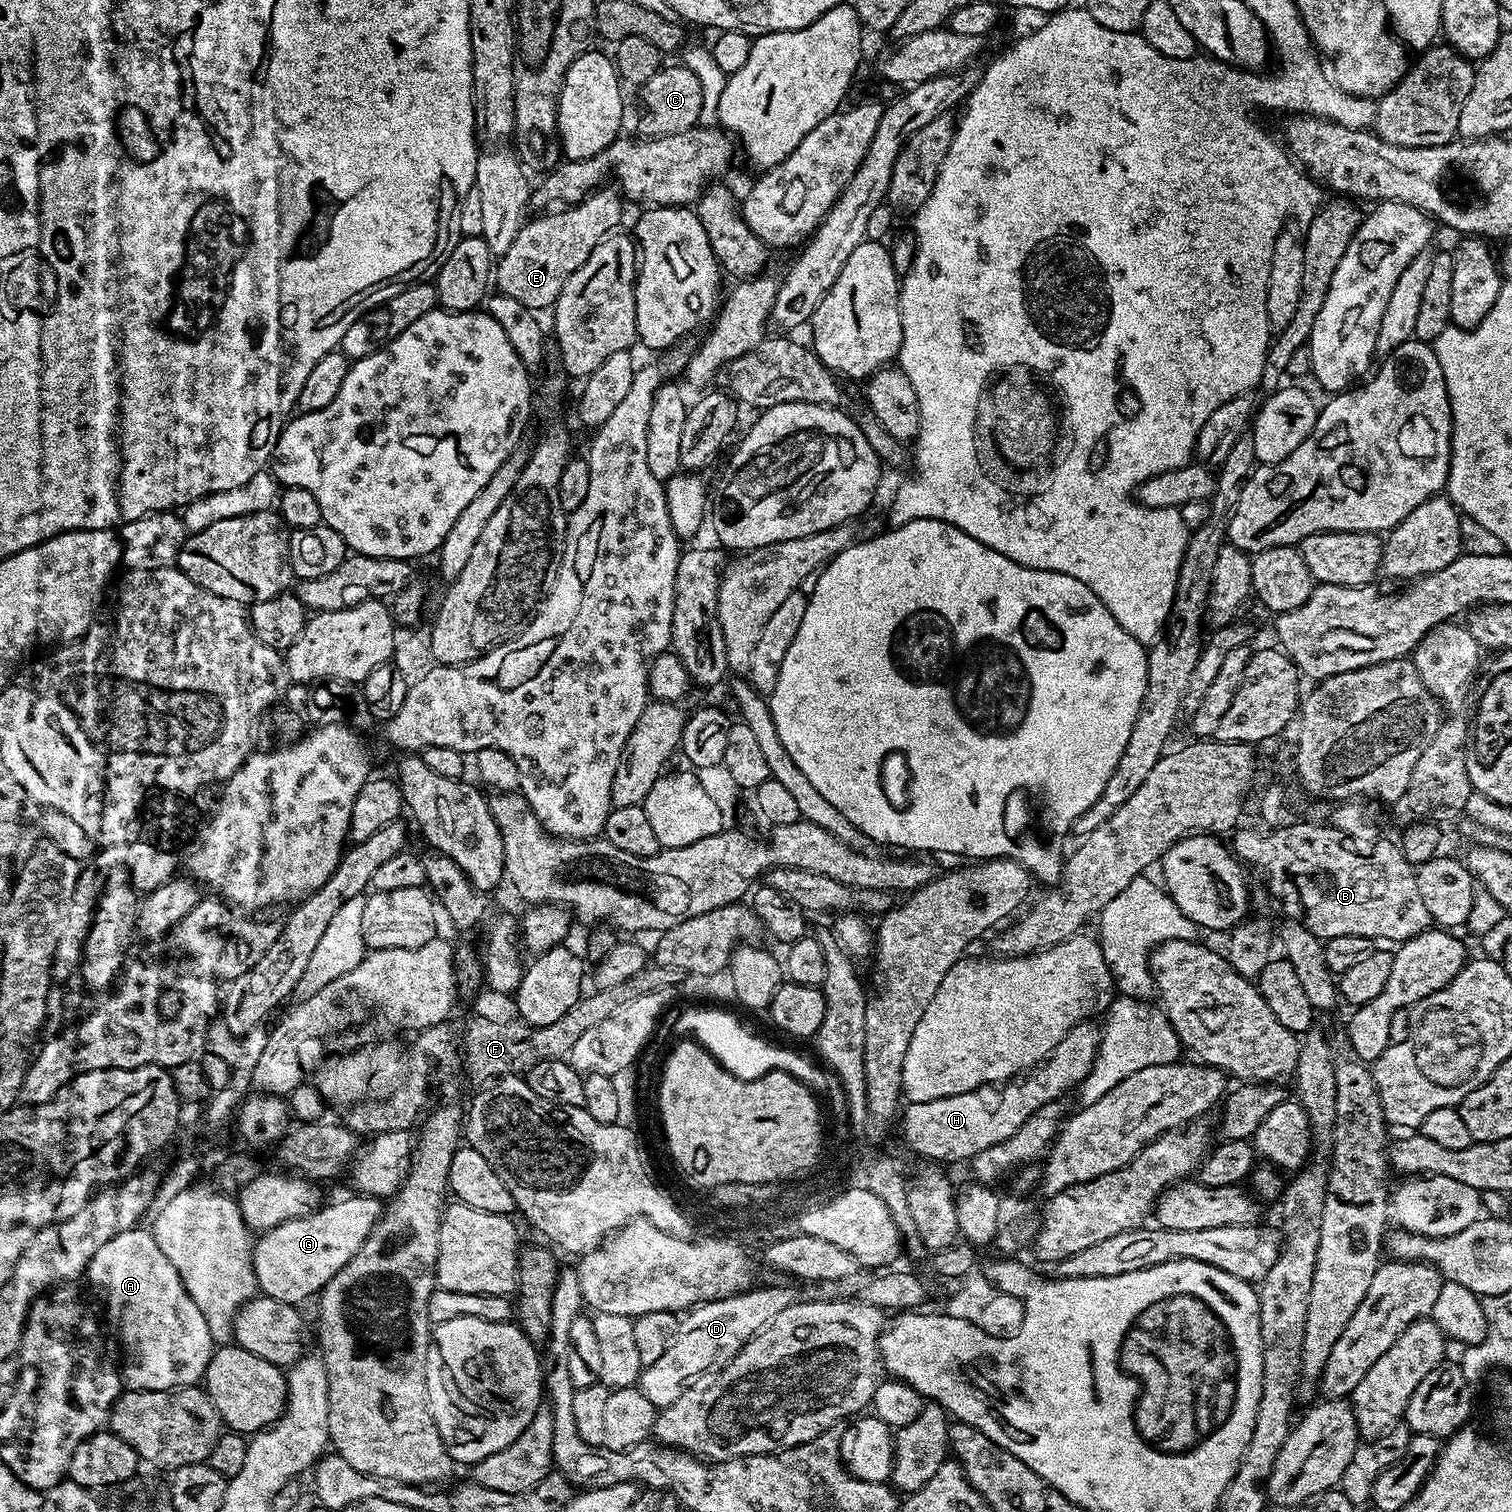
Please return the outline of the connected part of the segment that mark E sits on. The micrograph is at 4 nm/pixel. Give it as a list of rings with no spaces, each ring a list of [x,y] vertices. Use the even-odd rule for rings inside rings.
[[[601,187],[578,205],[532,218],[536,220],[529,219],[521,227],[518,238],[514,238],[510,250],[495,261],[495,291],[533,310],[551,309],[558,294],[562,294],[562,286],[566,286],[566,278],[594,254],[594,246],[619,229],[616,227],[620,224],[625,201],[615,187],[608,187]]]

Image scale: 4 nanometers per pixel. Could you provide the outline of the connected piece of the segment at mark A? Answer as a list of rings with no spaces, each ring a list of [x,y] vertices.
[[[137,1226],[110,1238],[106,1246],[100,1247],[98,1254],[88,1263],[86,1280],[97,1284],[104,1291],[108,1303],[108,1316],[116,1323],[120,1344],[124,1347],[122,1360],[122,1380],[129,1389],[170,1390],[190,1388],[199,1385],[208,1369],[214,1351],[214,1341],[202,1310],[190,1298],[170,1259],[162,1254],[147,1227]]]

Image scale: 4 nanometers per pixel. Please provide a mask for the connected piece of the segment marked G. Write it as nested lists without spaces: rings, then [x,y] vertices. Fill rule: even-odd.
[[[351,1194],[345,1200],[336,1200],[333,1204],[325,1203],[316,1209],[315,1212],[305,1216],[295,1216],[293,1220],[284,1220],[278,1226],[269,1228],[267,1232],[261,1232],[255,1237],[252,1245],[252,1268],[256,1275],[258,1289],[263,1295],[270,1298],[278,1298],[287,1304],[303,1305],[303,1300],[315,1297],[358,1254],[362,1242],[370,1234],[370,1230],[380,1219],[382,1204],[375,1196],[361,1196]]]

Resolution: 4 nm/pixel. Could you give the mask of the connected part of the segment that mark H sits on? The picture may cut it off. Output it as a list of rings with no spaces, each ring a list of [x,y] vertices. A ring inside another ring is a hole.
[[[1088,1023],[1075,1024],[1049,1056],[1019,1078],[1009,1078],[1001,1084],[984,1084],[981,1088],[966,1094],[954,1094],[950,1098],[909,1103],[904,1112],[905,1142],[918,1155],[929,1156],[932,1159],[929,1161],[945,1165],[955,1160],[970,1162],[982,1154],[982,1150],[990,1150],[990,1146],[998,1146],[998,1142],[1006,1142],[1006,1138],[1017,1132],[1041,1106],[1057,1101],[1060,1092],[1067,1088],[1075,1089],[1090,1074],[1102,1050],[1099,1026]]]

